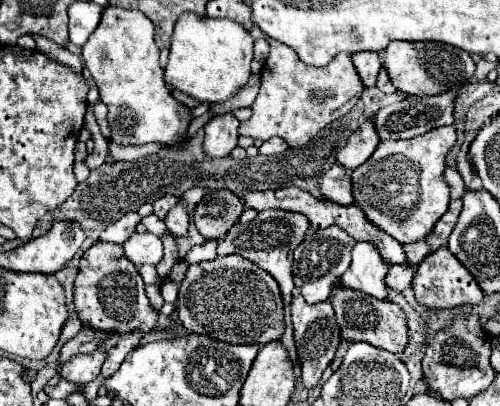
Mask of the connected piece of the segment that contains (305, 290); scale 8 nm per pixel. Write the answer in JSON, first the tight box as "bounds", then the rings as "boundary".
{"bounds":[293,227,355,303],"boundary":[[[327,227],[321,231],[311,233],[305,241],[295,249],[293,255],[293,279],[295,287],[301,289],[301,295],[307,303],[321,303],[327,301],[333,287],[339,283],[341,275],[349,269],[351,263],[351,249],[355,239],[347,235],[341,227]]]}

